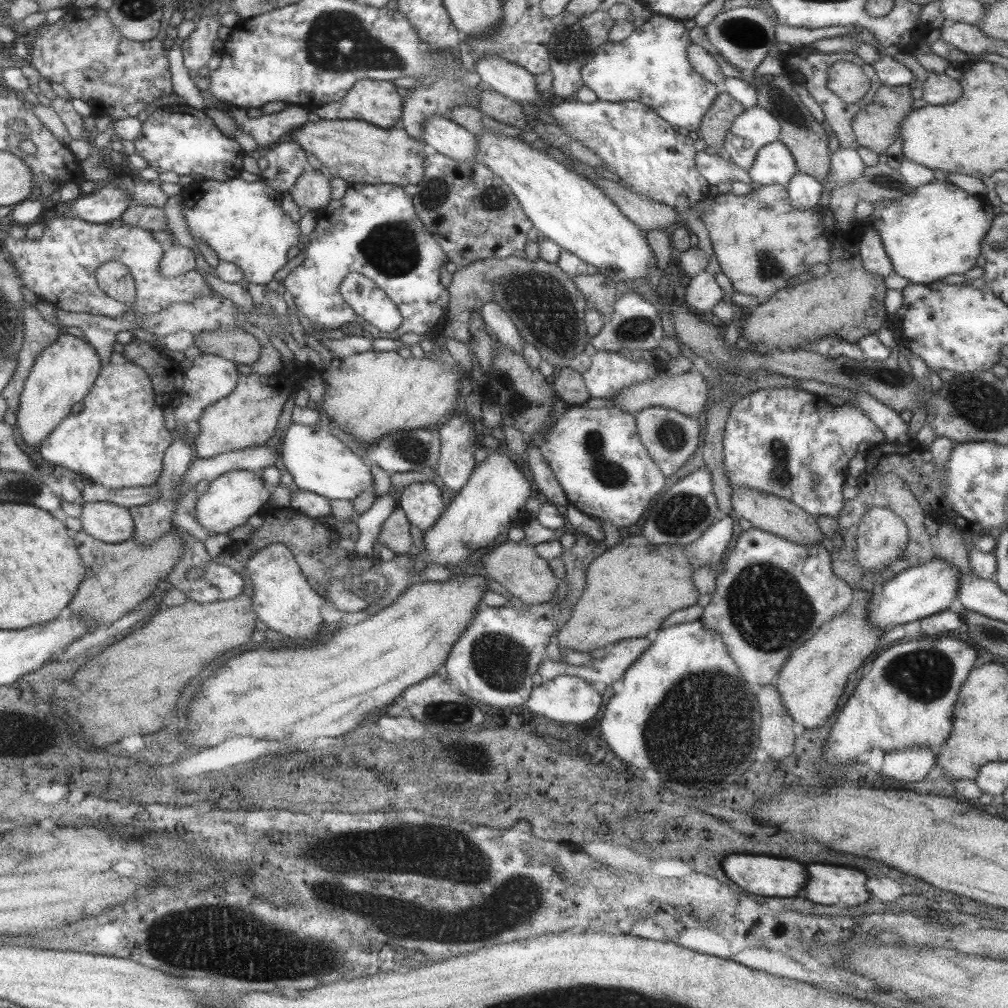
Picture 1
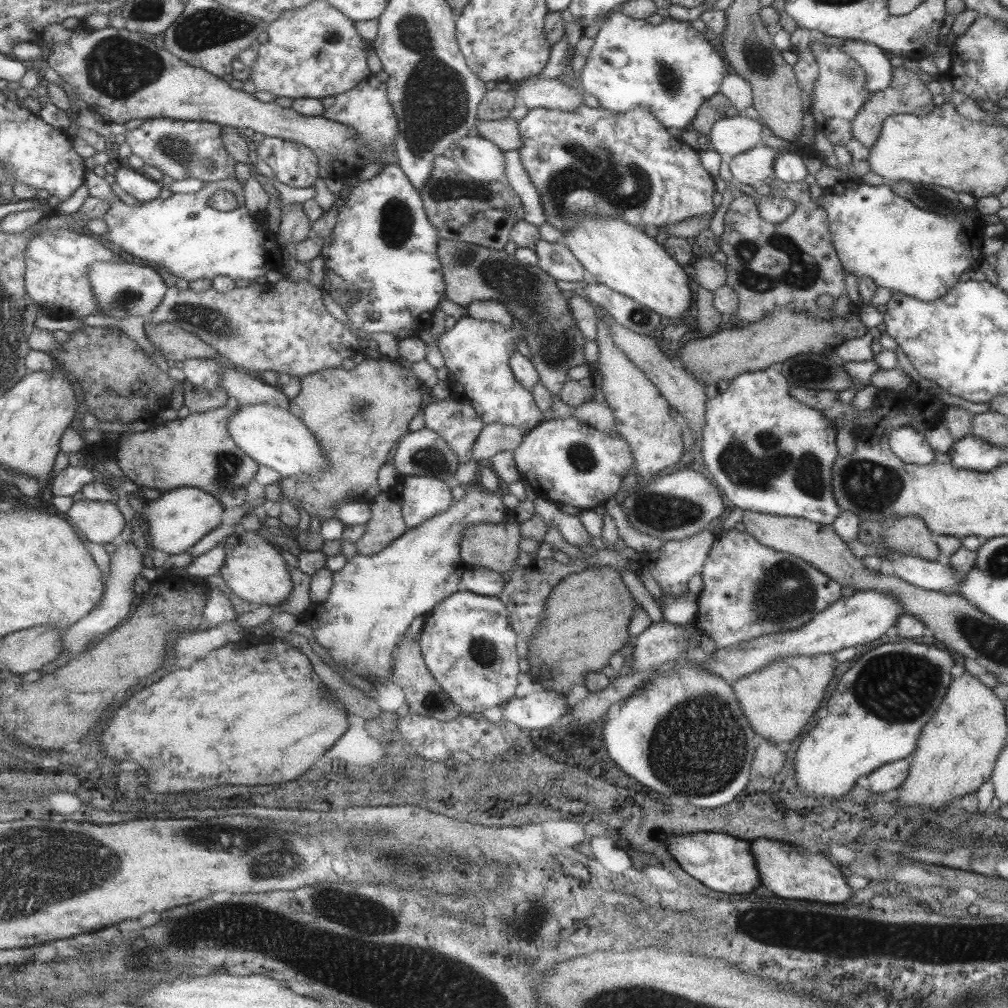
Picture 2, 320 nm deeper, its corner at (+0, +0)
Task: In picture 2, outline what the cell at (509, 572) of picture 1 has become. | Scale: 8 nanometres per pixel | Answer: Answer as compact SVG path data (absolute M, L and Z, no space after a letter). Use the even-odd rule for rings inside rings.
M477 523L467 525L459 537L459 558L471 566L505 572L520 552L520 523Z

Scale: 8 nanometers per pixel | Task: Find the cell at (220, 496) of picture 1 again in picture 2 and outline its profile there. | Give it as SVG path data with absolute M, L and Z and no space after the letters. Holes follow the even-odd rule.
M177 487L163 491L156 499L146 496L143 503L142 519L145 522L151 548L175 555L188 552L202 536L217 526L225 509L217 497L193 487Z

